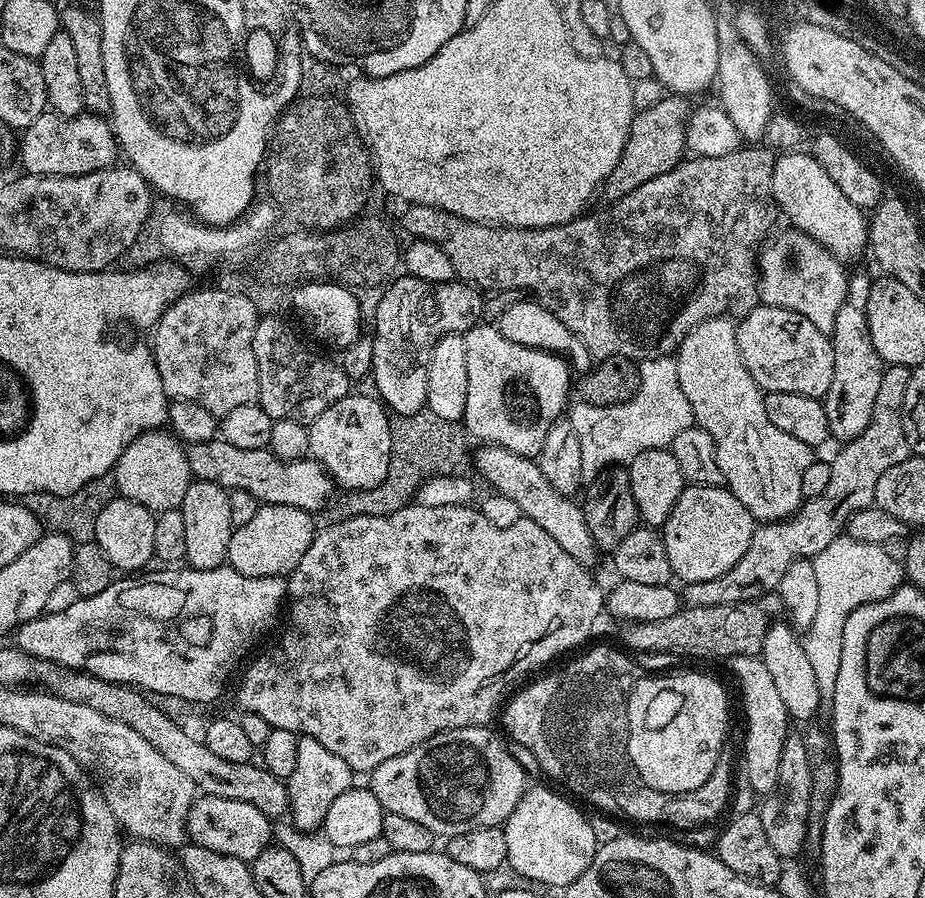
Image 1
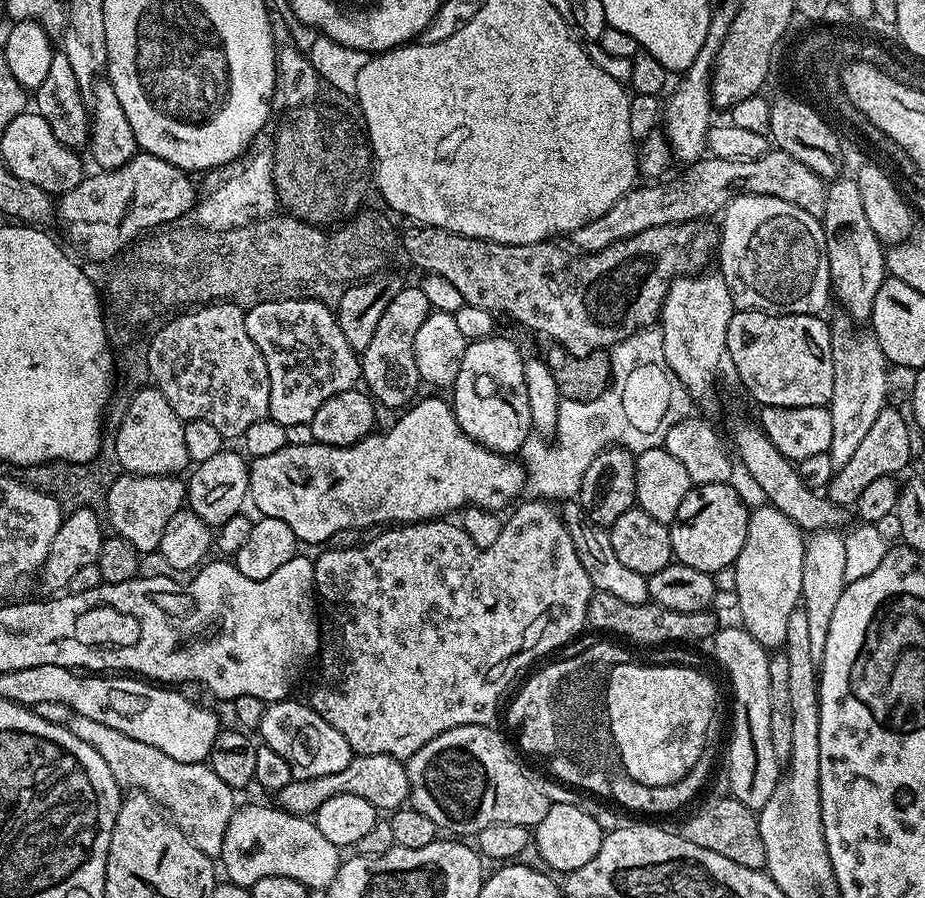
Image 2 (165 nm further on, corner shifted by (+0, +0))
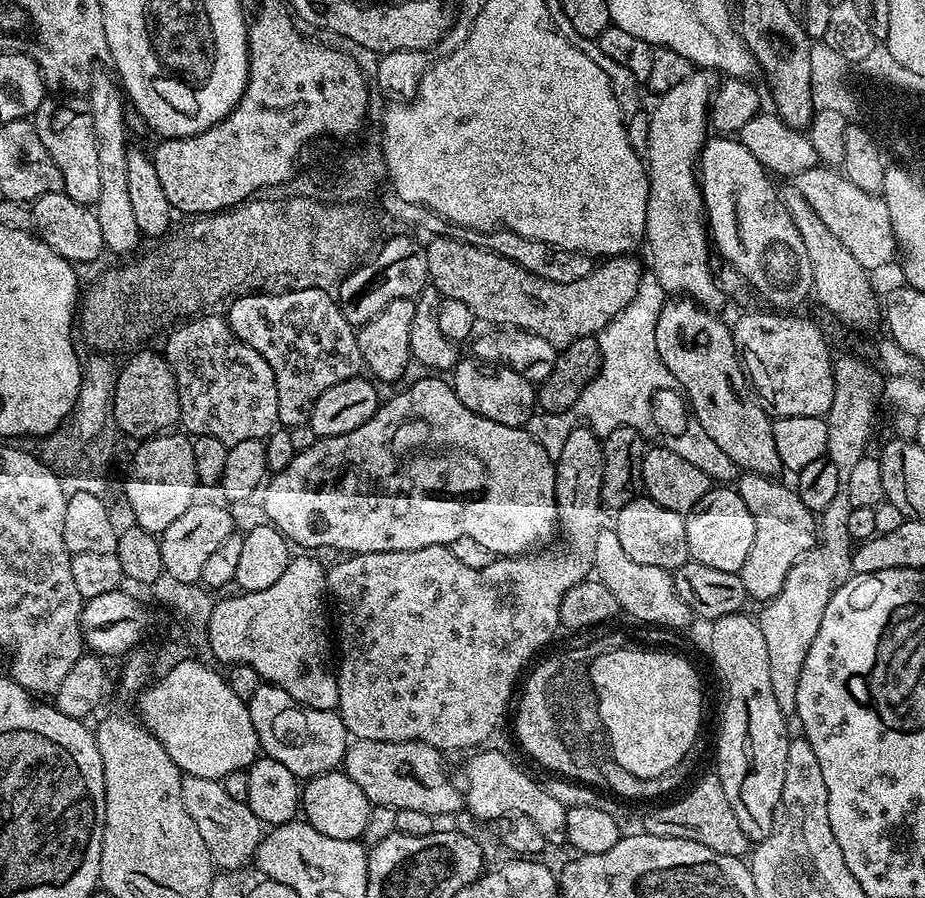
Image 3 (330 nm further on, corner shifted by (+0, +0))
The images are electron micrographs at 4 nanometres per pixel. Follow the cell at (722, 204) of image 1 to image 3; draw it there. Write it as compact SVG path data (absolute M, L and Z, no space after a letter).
M436 234L427 241L424 253L428 267L428 279L431 287L441 297L457 299L468 306L475 319L485 320L488 326L507 326L512 330L519 330L524 334L541 336L546 342L557 346L567 346L583 336L596 336L610 321L622 315L636 299L642 283L640 264L632 254L613 256L605 259L604 264L597 267L586 278L578 282L550 282L514 262L510 258L502 258L494 250L490 250L483 243L471 244L468 240L459 240L453 234Z

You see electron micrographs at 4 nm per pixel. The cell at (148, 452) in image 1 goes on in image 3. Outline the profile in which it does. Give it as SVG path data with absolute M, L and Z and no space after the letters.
M137 351L128 365L119 369L116 378L116 389L112 399L112 419L115 427L120 428L136 442L143 442L153 436L167 433L180 424L180 407L178 390L174 374L163 355L152 352Z

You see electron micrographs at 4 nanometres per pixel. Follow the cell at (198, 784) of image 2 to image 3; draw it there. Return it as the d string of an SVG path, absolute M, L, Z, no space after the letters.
M185 775L182 779L182 802L186 802L186 814L194 818L194 826L198 826L198 834L202 834L202 842L206 842L217 869L236 870L232 868L240 868L255 857L256 847L262 839L260 820L248 809L245 801L230 798L221 781Z

